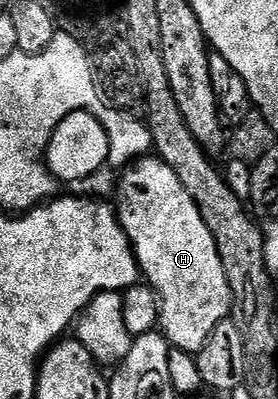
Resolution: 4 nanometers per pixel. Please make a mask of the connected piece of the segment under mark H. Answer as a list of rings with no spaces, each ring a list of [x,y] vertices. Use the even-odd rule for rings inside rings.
[[[155,155],[140,160],[131,168],[135,167],[136,169],[129,170],[119,181],[119,221],[131,241],[131,249],[139,264],[140,274],[159,296],[159,324],[163,336],[174,348],[195,355],[209,339],[217,323],[228,320],[231,311],[231,288],[225,275],[223,260],[197,203],[190,197],[189,192],[185,191],[173,168]]]

